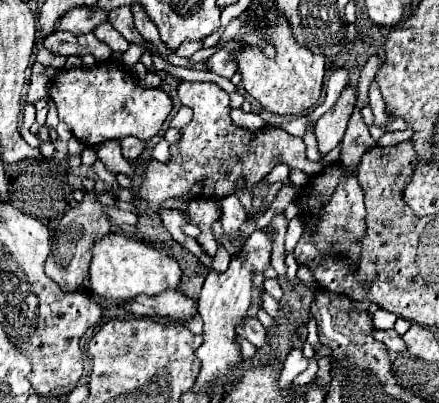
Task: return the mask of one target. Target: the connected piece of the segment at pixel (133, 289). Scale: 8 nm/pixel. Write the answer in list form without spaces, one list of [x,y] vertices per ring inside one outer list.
[[[106,234],[92,248],[90,288],[108,304],[122,306],[140,294],[156,296],[164,290],[178,290],[182,284],[182,268],[172,256],[166,256],[140,240],[122,234]]]

